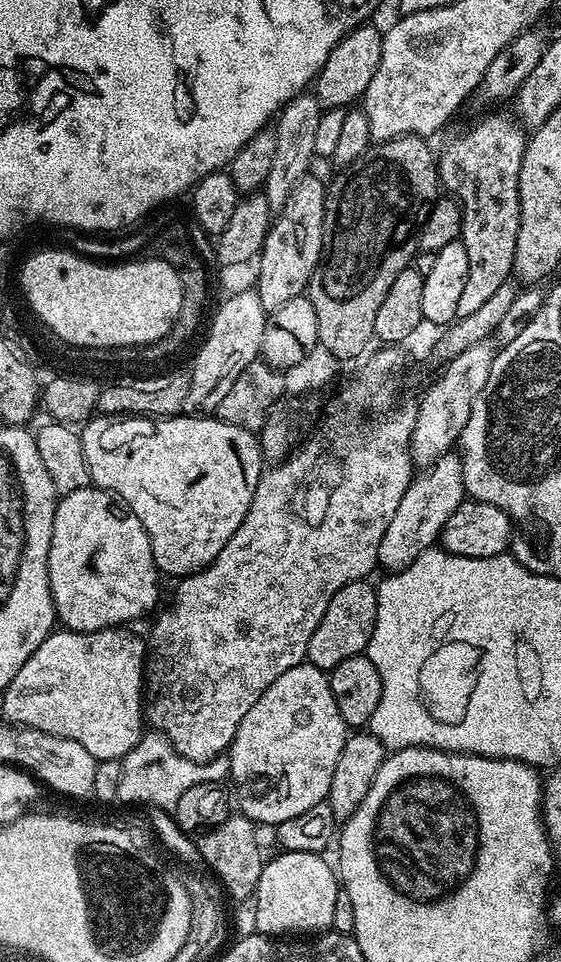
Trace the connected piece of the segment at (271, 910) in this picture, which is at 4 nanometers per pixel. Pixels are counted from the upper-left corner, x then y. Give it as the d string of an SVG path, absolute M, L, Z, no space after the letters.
M285 852L263 865L254 899L258 906L257 933L273 938L300 938L304 932L323 934L332 928L338 876L318 852Z

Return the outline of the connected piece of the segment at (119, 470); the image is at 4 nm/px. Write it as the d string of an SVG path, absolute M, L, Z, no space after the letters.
M96 414L79 429L82 454L86 454L92 484L111 492L142 522L142 530L146 530L150 538L154 562L165 577L183 578L200 572L222 554L222 546L226 546L226 542L234 538L234 530L242 526L242 518L246 518L246 510L250 510L254 490L266 468L260 441L253 429L222 422L212 414L188 415L113 419Z

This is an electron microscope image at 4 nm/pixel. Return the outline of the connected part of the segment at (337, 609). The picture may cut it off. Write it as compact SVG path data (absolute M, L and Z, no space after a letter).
M367 579L355 580L334 598L330 598L330 606L326 606L326 614L322 614L322 622L318 622L318 630L310 637L307 663L315 668L331 670L338 662L346 662L346 658L354 658L367 653L368 643L374 634L374 622L378 618L378 602L375 587Z

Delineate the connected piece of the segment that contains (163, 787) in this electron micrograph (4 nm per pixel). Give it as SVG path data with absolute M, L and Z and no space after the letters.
M150 730L140 737L137 746L127 752L121 761L122 777L118 786L117 801L142 802L155 809L175 811L182 794L194 785L205 783L221 783L230 774L227 755L216 756L206 763L196 763L192 759L183 758L174 750L169 740L160 732Z

